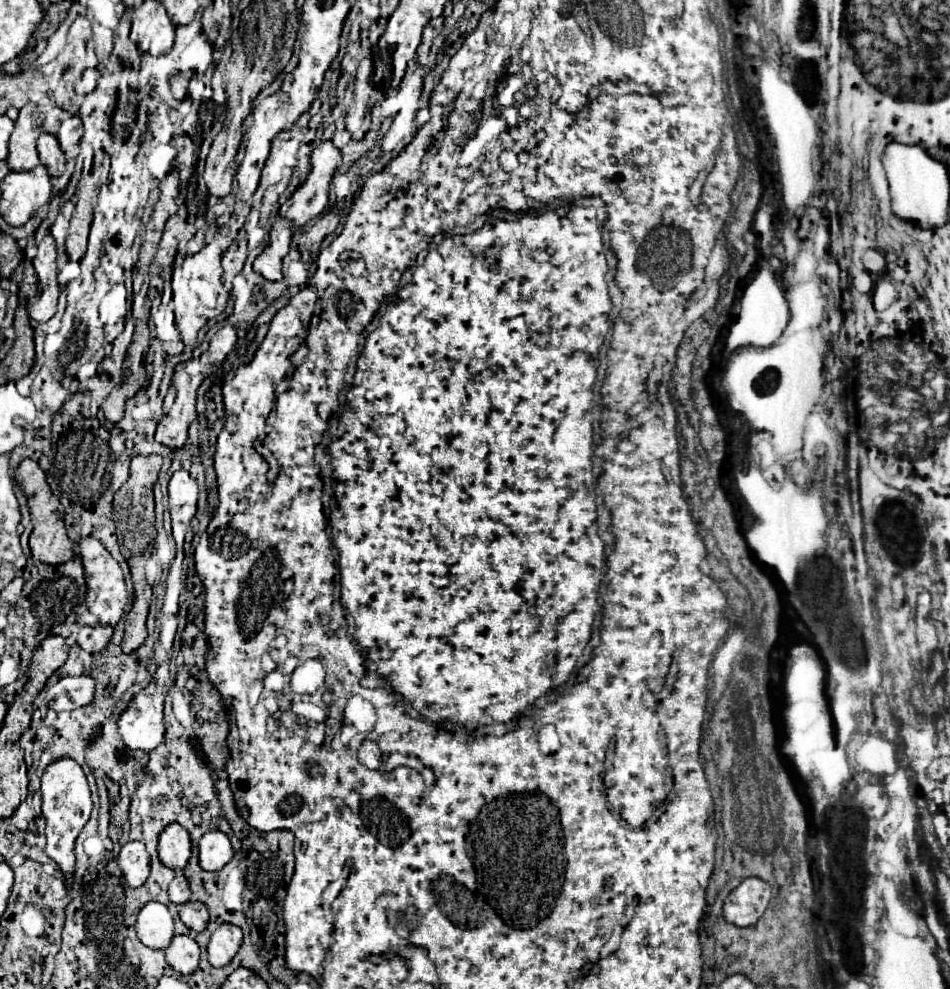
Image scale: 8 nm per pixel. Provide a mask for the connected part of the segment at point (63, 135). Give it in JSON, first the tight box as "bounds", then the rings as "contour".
{"bounds":[56,116,84,158],"contour":[[[72,116],[72,118],[68,118],[66,122],[62,122],[62,126],[60,126],[56,138],[58,138],[60,148],[64,150],[64,154],[68,154],[68,158],[72,158],[70,148],[74,148],[74,146],[80,142],[82,134],[84,134],[84,130],[82,130],[82,120],[80,120],[78,116]]]}

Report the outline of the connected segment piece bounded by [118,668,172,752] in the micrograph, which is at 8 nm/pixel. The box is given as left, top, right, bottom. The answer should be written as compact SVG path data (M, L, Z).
M156 670L154 674L154 680L142 690L138 692L130 706L124 710L124 714L120 716L118 720L118 728L120 728L120 736L122 736L122 742L128 746L128 748L140 748L144 752L152 752L162 740L164 740L164 722L162 722L162 710L164 710L164 698L166 698L166 692L170 690L172 686L172 680L168 676L168 670Z

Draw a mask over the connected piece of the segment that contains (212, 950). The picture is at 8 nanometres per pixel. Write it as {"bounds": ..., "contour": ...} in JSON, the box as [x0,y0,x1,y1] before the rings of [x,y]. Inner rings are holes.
{"bounds":[208,924,242,968],"contour":[[[222,924],[210,938],[208,962],[214,968],[224,968],[238,952],[242,944],[242,930],[234,924]]]}

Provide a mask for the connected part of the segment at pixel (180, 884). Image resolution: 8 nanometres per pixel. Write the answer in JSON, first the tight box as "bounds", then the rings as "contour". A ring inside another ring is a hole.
{"bounds":[168,872,190,904],"contour":[[[178,872],[168,888],[168,896],[174,904],[186,904],[190,900],[190,886],[188,886],[188,880],[182,872]]]}

